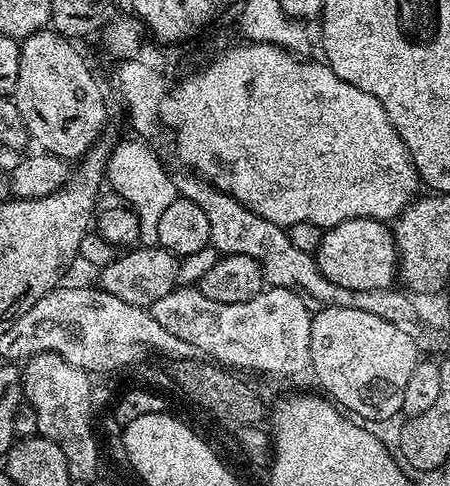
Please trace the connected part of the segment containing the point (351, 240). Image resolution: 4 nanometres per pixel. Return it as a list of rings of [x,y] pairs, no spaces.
[[[355,218],[327,227],[314,257],[322,276],[342,288],[389,288],[398,278],[396,241],[392,239],[391,229],[373,218]]]

